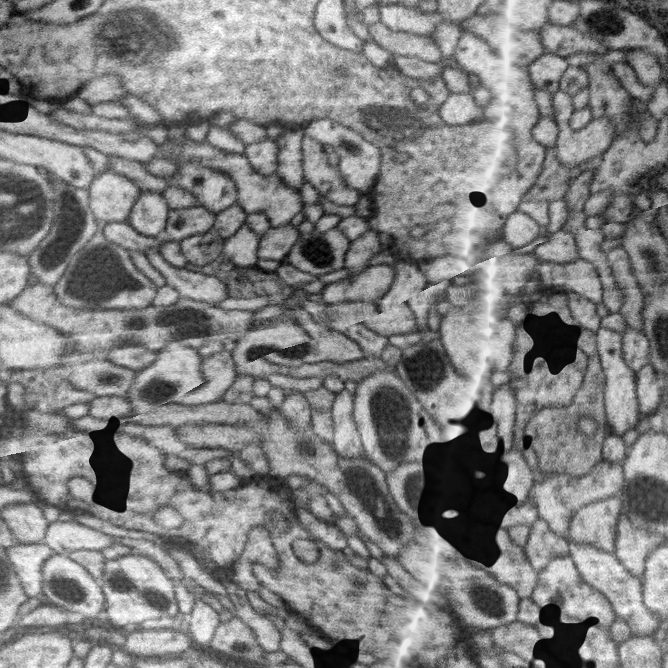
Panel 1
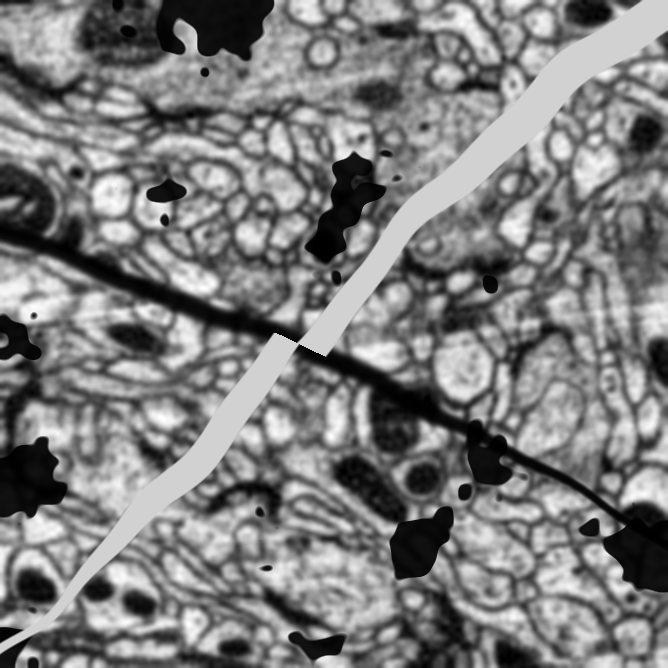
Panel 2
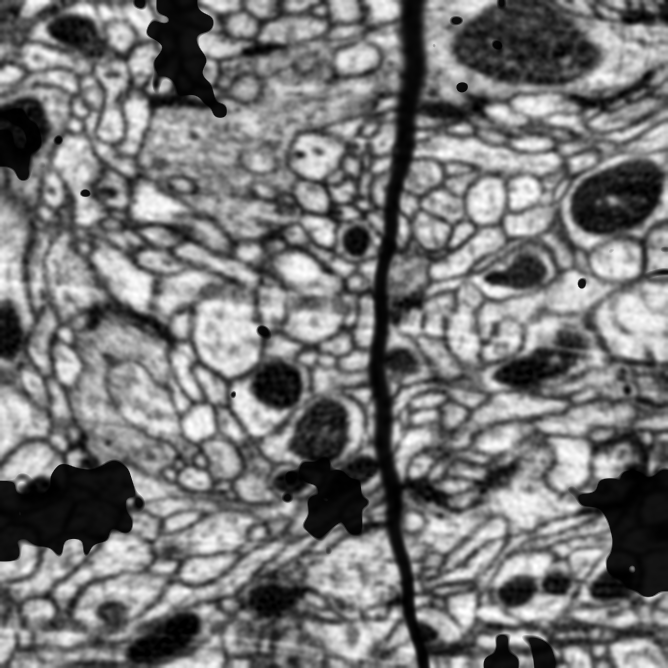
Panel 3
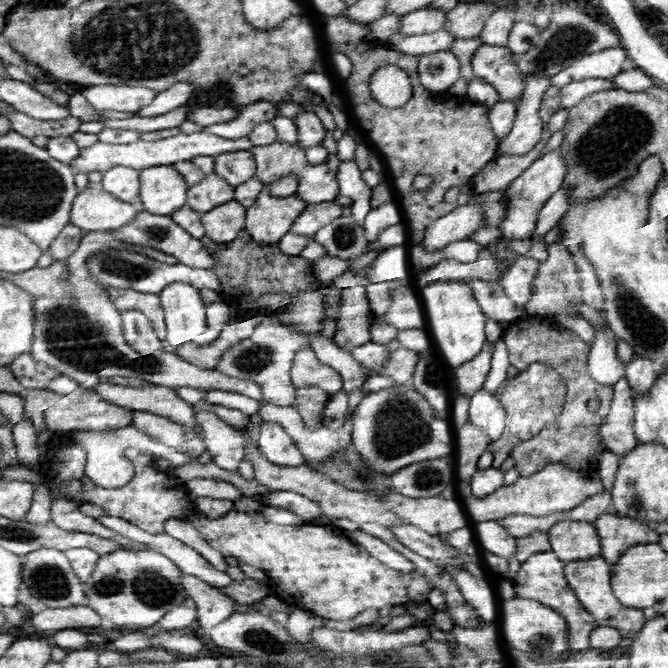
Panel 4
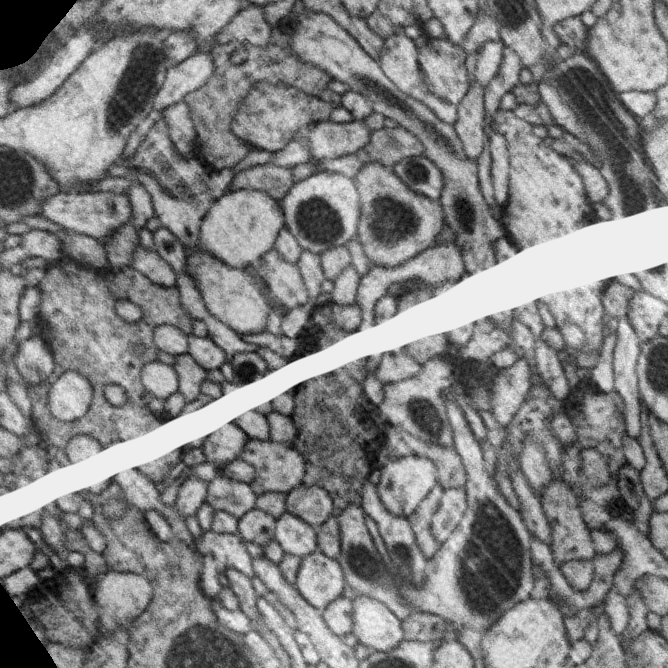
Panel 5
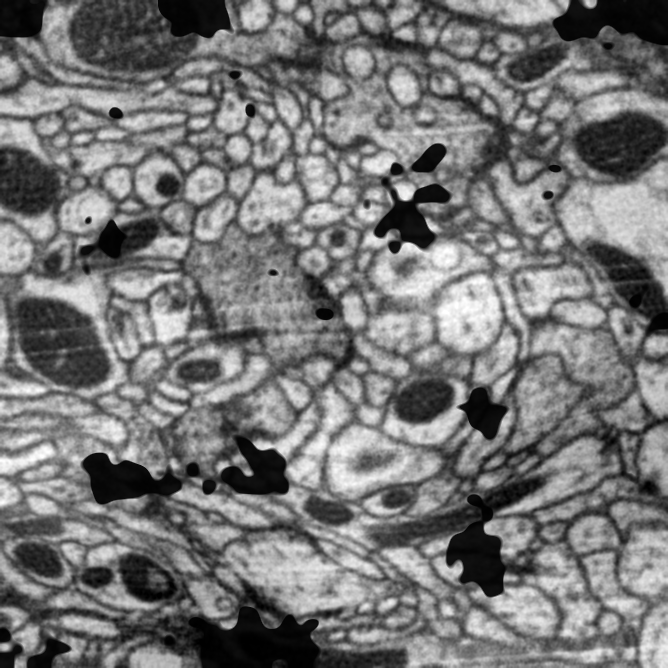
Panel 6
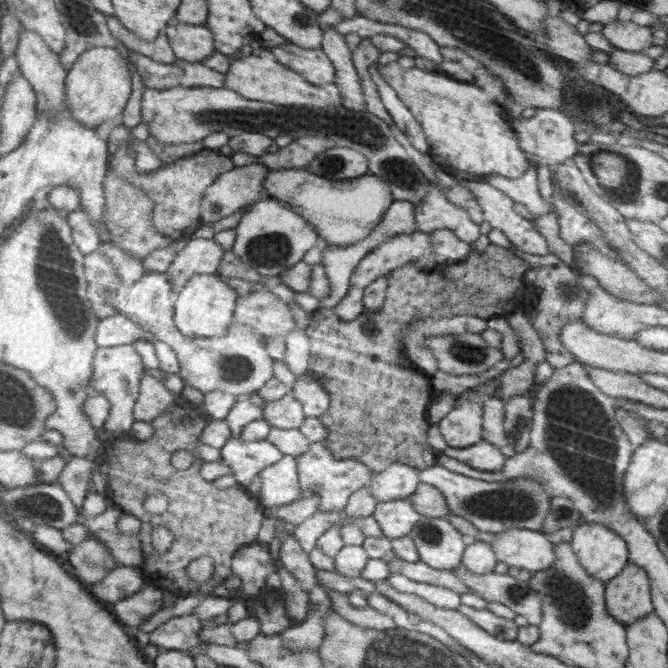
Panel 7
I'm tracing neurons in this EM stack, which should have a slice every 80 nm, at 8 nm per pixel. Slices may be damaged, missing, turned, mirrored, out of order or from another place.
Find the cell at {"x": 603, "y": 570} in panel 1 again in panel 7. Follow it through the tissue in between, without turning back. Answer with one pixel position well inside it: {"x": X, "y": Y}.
{"x": 192, "y": 8}

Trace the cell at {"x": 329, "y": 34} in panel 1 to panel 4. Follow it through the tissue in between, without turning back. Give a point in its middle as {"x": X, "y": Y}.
{"x": 267, "y": 5}

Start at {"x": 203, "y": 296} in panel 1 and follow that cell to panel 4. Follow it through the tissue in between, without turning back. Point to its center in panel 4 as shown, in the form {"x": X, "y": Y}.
{"x": 158, "y": 232}

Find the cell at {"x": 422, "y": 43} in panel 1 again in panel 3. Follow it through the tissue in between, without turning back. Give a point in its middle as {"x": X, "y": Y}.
{"x": 289, "y": 29}

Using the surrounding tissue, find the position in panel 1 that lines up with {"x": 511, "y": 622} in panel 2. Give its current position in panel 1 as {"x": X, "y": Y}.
{"x": 514, "y": 641}

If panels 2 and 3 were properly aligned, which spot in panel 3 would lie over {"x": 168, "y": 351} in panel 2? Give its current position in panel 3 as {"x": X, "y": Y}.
{"x": 486, "y": 383}

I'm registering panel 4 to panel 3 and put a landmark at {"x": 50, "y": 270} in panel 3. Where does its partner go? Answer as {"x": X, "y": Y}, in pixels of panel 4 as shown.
{"x": 582, "y": 276}

